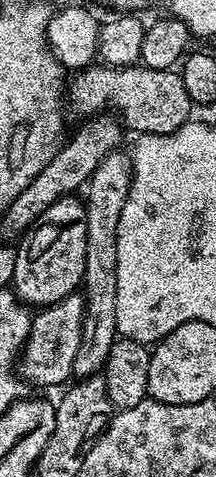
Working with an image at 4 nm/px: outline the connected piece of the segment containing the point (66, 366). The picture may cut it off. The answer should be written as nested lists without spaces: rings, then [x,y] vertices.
[[[74,293],[51,306],[36,312],[31,333],[22,347],[19,373],[24,382],[39,387],[53,387],[65,382],[73,375],[75,355],[82,340],[82,319],[85,316],[84,296]]]

